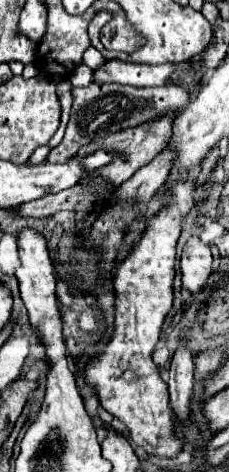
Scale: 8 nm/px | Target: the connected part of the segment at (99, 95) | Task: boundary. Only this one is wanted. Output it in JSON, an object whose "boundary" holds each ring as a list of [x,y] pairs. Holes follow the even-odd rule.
{"boundary":[[[90,84],[82,88],[72,88],[72,98],[74,98],[72,102],[74,110],[70,112],[66,134],[62,142],[50,150],[44,162],[68,162],[78,152],[80,146],[92,142],[94,138],[158,120],[168,112],[174,112],[174,116],[178,116],[194,100],[194,96],[184,86],[178,86],[178,84],[160,86],[160,88],[134,88],[134,86],[122,86],[122,84],[102,84],[102,86]],[[118,116],[120,116],[120,126],[118,126]]]}

